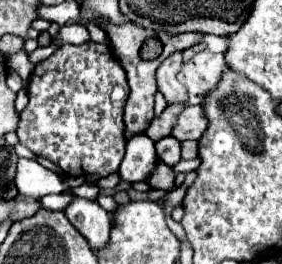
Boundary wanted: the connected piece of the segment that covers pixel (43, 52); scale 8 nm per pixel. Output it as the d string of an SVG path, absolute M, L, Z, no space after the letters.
M51 43L49 47L38 47L29 55L29 61L36 65L40 61L47 59L50 55L52 55L60 46Z

